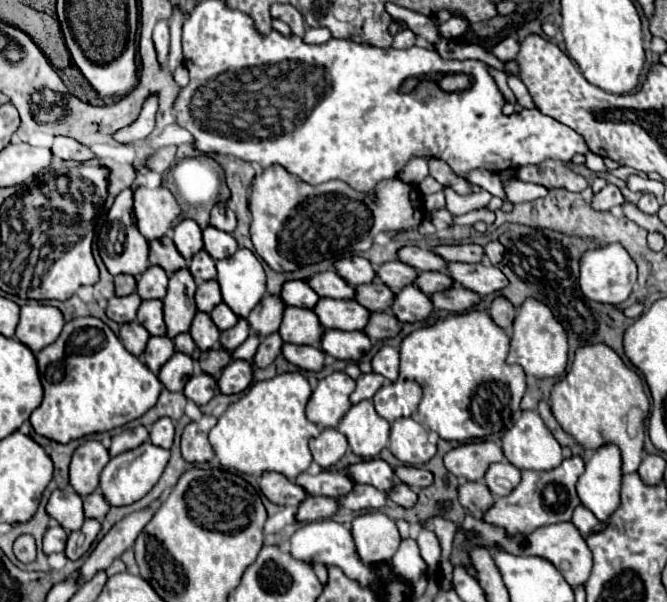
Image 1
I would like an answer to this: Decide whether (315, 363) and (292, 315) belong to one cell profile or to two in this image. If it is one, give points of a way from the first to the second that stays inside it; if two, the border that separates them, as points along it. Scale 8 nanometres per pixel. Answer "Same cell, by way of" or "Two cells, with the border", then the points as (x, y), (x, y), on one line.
Two cells, with the border (285, 343), (319, 346)

